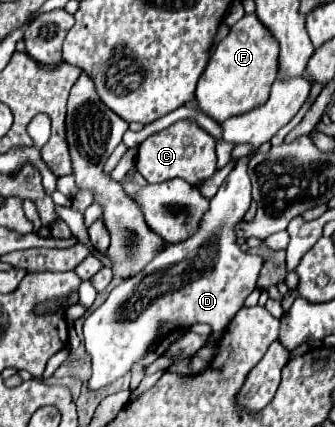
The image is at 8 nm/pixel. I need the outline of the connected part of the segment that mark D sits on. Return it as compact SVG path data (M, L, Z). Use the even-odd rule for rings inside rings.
M239 158L237 166L231 170L227 180L221 184L217 194L211 198L211 208L209 208L209 214L205 214L205 222L201 222L201 230L193 238L187 238L185 242L169 244L165 250L161 250L161 254L157 254L157 258L153 258L153 262L149 262L149 266L145 266L145 270L141 270L137 276L115 286L111 290L109 298L85 318L83 342L85 342L87 354L93 360L93 376L89 380L89 388L93 388L93 390L103 388L103 386L111 384L113 380L129 374L131 368L147 354L147 348L157 340L161 324L181 324L181 326L189 328L193 324L205 322L211 326L213 332L225 330L225 326L233 320L233 316L243 308L245 298L255 290L259 272L265 262L263 256L241 252L241 248L235 244L233 224L239 222L241 216L245 216L249 204L251 204L251 180L247 174L247 158ZM139 290L141 290L139 298L147 304L143 306L141 314L137 314L131 320L127 316L129 310L121 310L121 308Z

